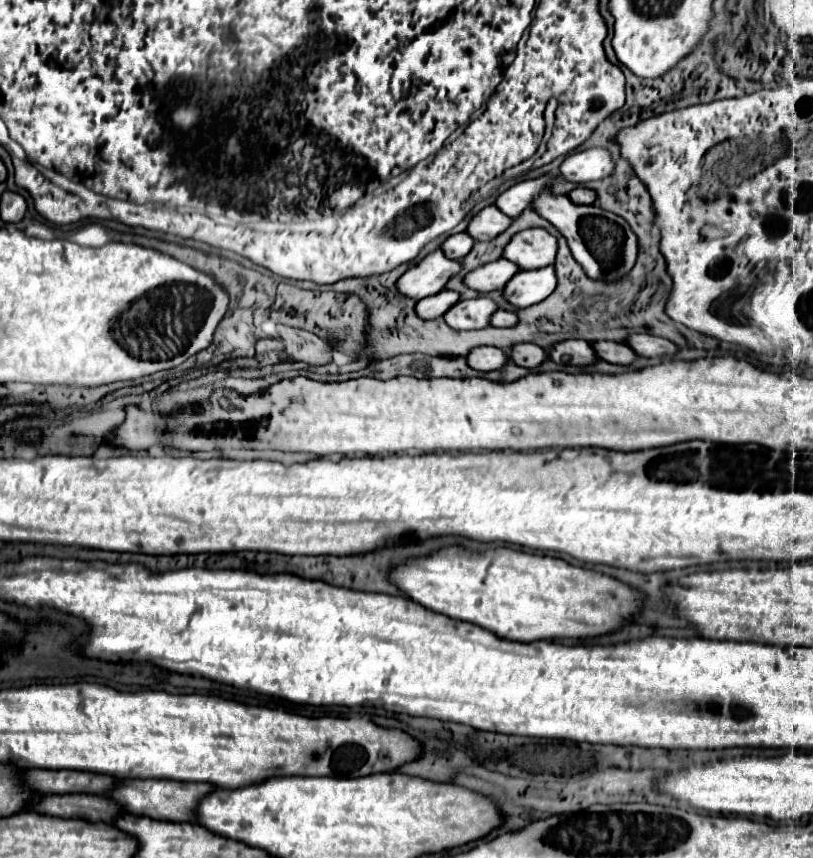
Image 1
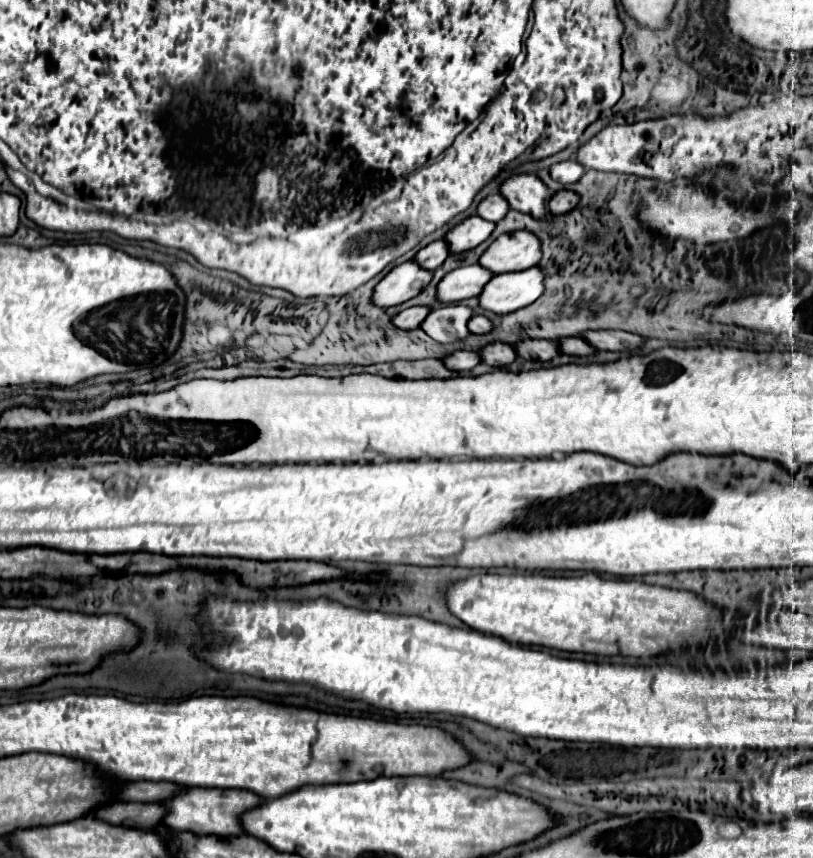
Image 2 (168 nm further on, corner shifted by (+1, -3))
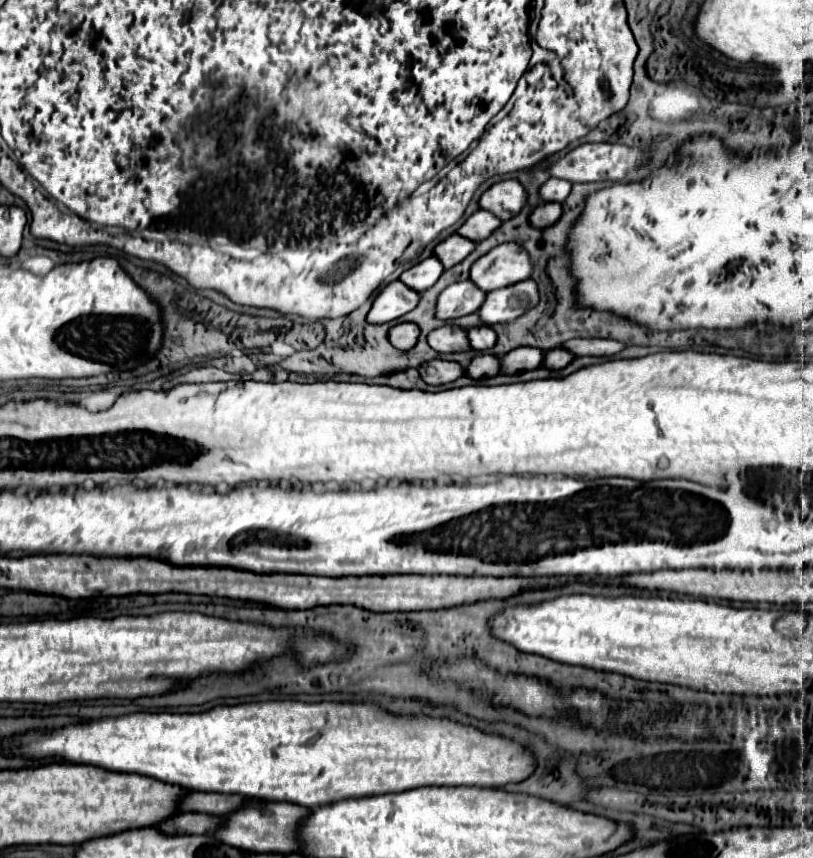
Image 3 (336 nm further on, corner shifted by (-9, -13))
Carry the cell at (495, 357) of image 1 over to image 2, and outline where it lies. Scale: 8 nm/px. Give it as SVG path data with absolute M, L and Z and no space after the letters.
M456 350L456 352L448 354L448 356L444 356L442 362L446 364L448 370L456 370L456 372L460 372L460 370L472 370L472 368L480 362L480 358L478 358L476 352Z

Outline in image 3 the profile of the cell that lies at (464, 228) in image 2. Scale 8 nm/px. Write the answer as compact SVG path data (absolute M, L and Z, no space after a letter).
M452 234L434 248L434 256L440 258L444 268L452 268L460 264L472 250L476 250L476 246L478 242L472 242L470 238L464 238L460 234Z

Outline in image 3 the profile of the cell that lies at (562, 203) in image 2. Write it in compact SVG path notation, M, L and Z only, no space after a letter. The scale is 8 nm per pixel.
M546 202L546 204L540 204L540 206L536 206L532 210L530 222L536 228L546 228L546 226L552 226L552 222L560 220L562 214L564 214L562 204L558 204L558 202Z

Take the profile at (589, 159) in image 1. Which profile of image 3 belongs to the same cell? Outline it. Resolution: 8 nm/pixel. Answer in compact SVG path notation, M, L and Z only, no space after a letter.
M550 178L540 188L540 194L542 194L544 202L564 202L566 196L570 194L570 190L572 190L572 182L562 180L562 178Z

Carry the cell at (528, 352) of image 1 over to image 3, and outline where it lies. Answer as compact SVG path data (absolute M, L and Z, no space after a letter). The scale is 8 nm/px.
M482 354L482 356L476 356L470 366L466 368L466 376L470 378L492 378L492 376L498 376L502 370L500 366L500 358L492 356L492 354Z

